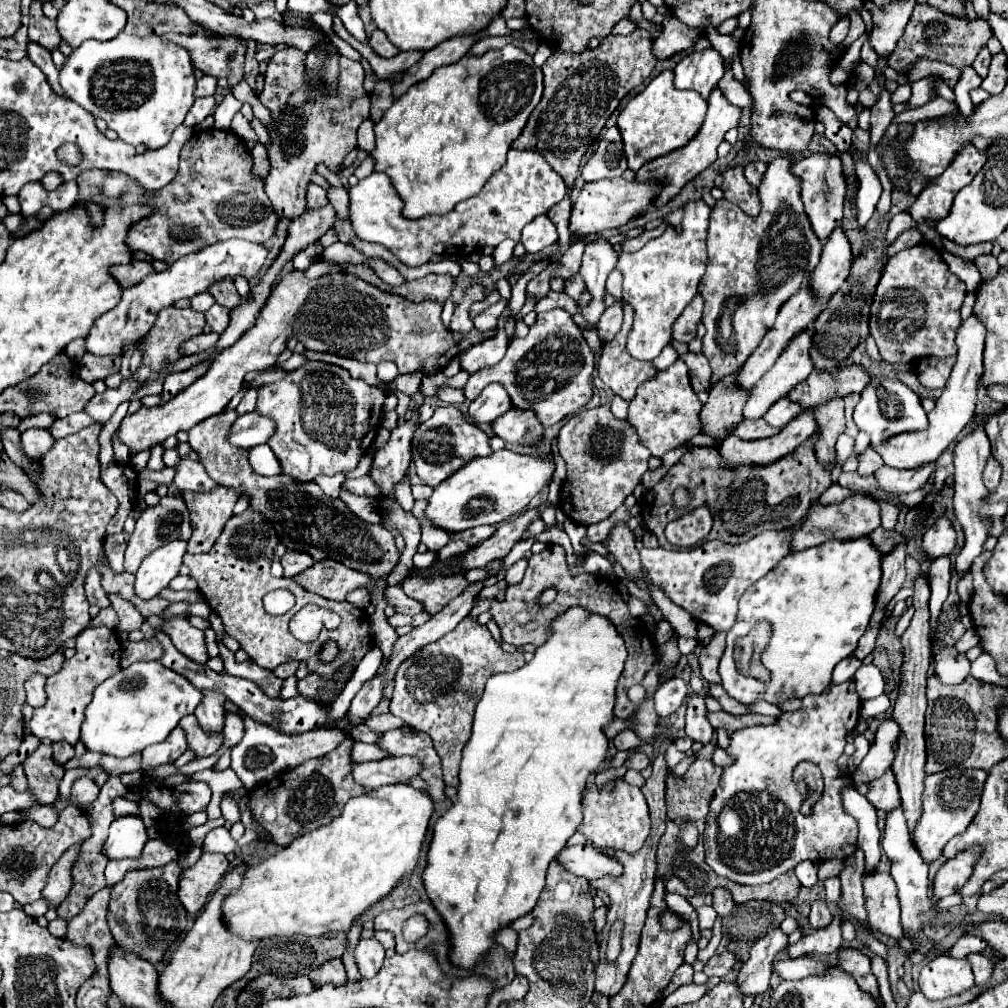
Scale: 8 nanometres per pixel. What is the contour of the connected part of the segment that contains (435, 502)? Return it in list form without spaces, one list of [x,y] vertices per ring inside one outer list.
[[[499,450],[485,458],[475,458],[463,470],[457,470],[443,484],[433,488],[427,500],[427,520],[445,532],[463,532],[481,524],[499,524],[505,518],[519,514],[529,500],[541,492],[553,478],[555,460],[515,454],[511,450]]]

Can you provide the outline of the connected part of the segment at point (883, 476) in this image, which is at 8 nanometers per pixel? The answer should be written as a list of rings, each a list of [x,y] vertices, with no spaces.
[[[935,462],[909,470],[881,466],[875,472],[875,478],[879,486],[883,486],[883,490],[891,490],[891,494],[907,494],[907,490],[919,490],[929,480],[933,470],[935,470]]]

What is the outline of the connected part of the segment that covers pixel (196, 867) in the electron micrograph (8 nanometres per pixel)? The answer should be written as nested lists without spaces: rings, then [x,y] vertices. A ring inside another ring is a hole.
[[[205,852],[193,866],[185,868],[179,876],[177,896],[189,914],[197,914],[209,900],[209,892],[225,874],[229,860],[225,854]]]

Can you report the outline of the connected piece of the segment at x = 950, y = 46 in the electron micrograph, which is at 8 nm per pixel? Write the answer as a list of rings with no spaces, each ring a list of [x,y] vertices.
[[[915,4],[915,10],[905,28],[905,34],[897,42],[887,64],[897,72],[907,74],[919,58],[927,58],[927,60],[945,62],[945,64],[951,64],[951,66],[957,66],[963,70],[973,64],[981,46],[985,46],[991,36],[993,36],[991,26],[981,18],[977,18],[977,20],[955,18],[955,16],[947,16],[941,10],[935,10],[927,4]]]

